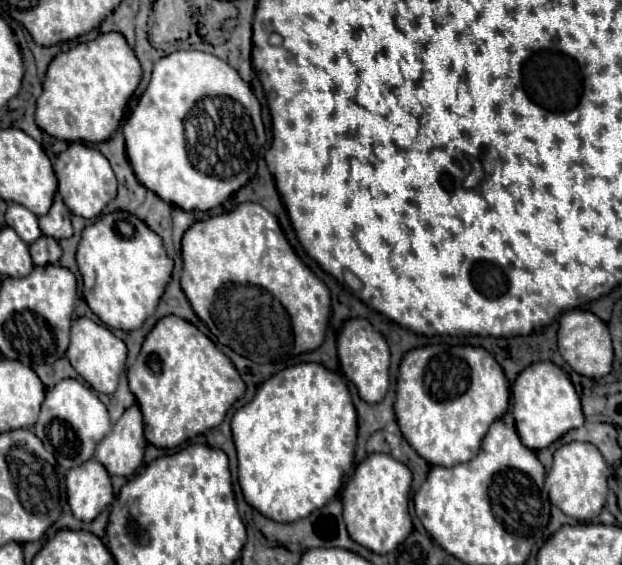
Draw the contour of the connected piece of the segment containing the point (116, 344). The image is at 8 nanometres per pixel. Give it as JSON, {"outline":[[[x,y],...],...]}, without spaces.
{"outline":[[[80,317],[72,323],[72,335],[70,335],[70,347],[66,351],[68,361],[78,371],[78,375],[90,383],[98,393],[114,393],[120,381],[120,373],[124,371],[128,347],[122,339],[118,339],[108,327],[94,323],[92,319]]]}

